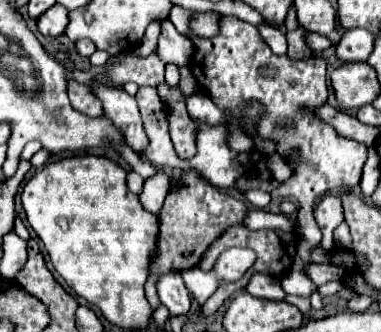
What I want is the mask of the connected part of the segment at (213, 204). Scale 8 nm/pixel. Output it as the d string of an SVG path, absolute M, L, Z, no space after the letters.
M185 170L181 180L183 180L183 186L167 194L163 210L159 212L157 248L161 250L161 256L151 264L151 276L145 284L145 298L153 310L157 310L159 306L155 278L167 270L187 270L197 266L203 252L211 246L211 242L215 242L215 238L219 238L229 226L243 224L243 218L247 214L245 202L239 202L219 192L199 172Z

